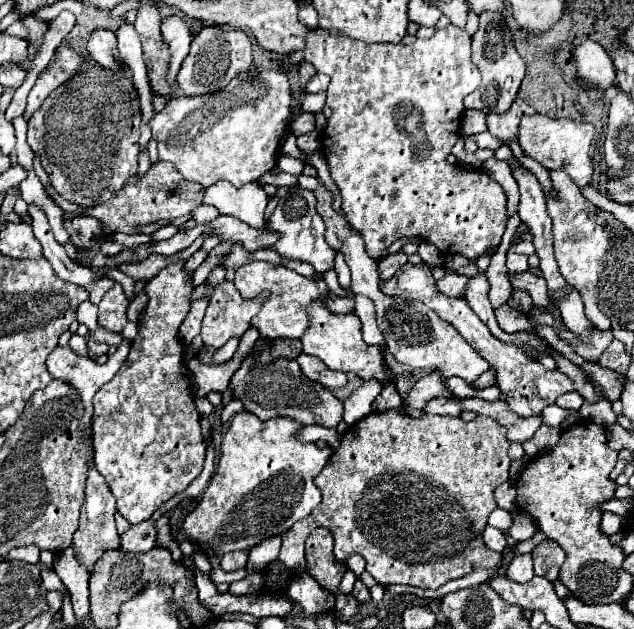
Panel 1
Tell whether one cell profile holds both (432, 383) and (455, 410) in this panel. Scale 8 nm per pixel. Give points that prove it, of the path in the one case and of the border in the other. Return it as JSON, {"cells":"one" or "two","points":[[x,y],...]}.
{"cells":"two","points":[[424,409],[424,407],[426,407],[431,400],[437,398],[456,399]]}

